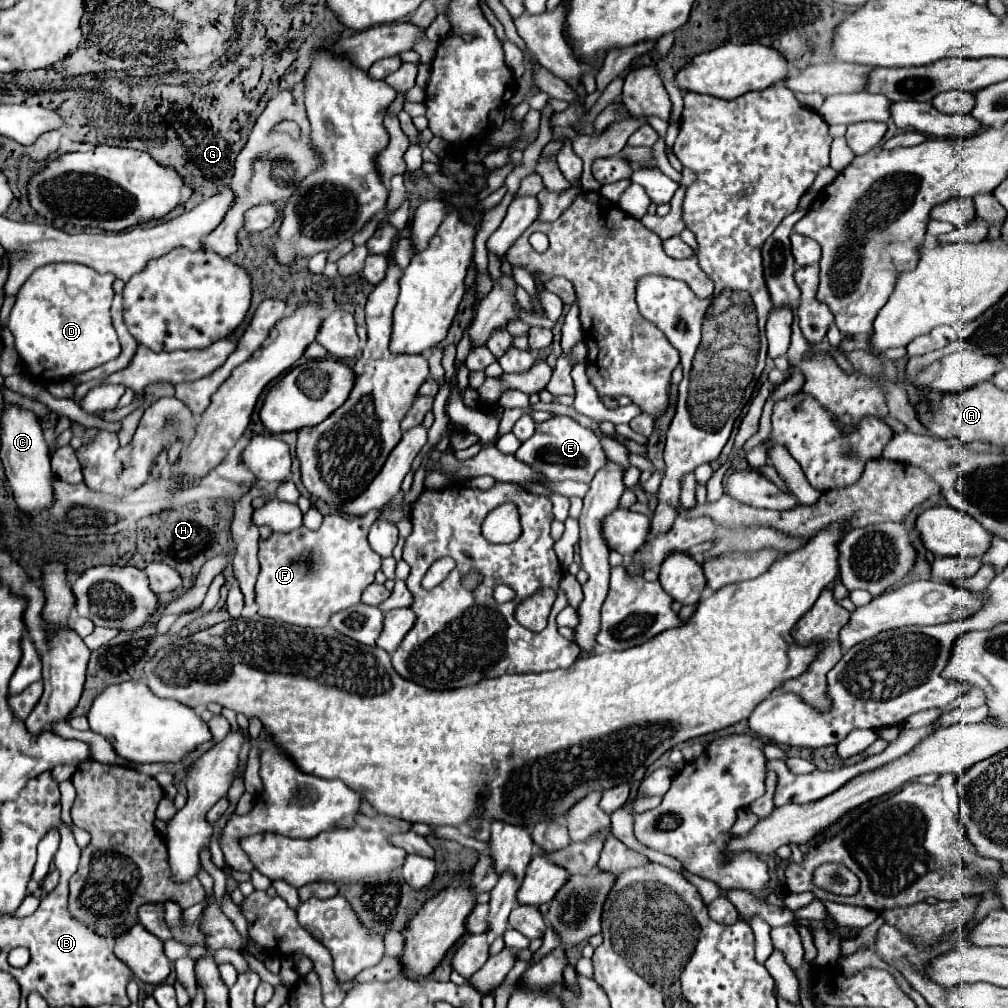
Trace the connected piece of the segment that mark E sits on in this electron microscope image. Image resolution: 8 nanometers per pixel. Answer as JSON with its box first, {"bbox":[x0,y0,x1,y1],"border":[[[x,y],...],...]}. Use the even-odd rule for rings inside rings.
{"bbox":[516,416,606,482],"border":[[[554,416],[538,424],[534,436],[528,438],[518,448],[516,458],[530,464],[534,470],[546,474],[546,478],[550,478],[552,482],[560,482],[560,480],[592,482],[598,468],[606,464],[606,454],[600,446],[598,436],[590,428],[578,424],[574,418],[568,416]]]}

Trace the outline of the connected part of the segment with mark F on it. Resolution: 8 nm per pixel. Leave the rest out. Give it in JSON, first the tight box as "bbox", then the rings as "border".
{"bbox":[256,508,382,628],"border":[[[382,508],[356,518],[328,514],[316,532],[302,526],[288,534],[274,532],[270,538],[260,540],[260,574],[256,582],[258,614],[302,628],[320,628],[328,624],[332,614],[358,604],[366,586],[374,582],[374,574],[382,562],[366,538],[380,514]]]}

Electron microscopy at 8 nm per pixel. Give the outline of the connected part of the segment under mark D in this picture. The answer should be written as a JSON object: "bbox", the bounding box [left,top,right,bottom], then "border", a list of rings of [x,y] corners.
{"bbox":[8,262,120,380],"border":[[[64,262],[36,268],[16,296],[8,318],[16,350],[32,376],[62,380],[110,362],[120,354],[120,342],[110,318],[114,274],[98,274],[90,266]]]}

